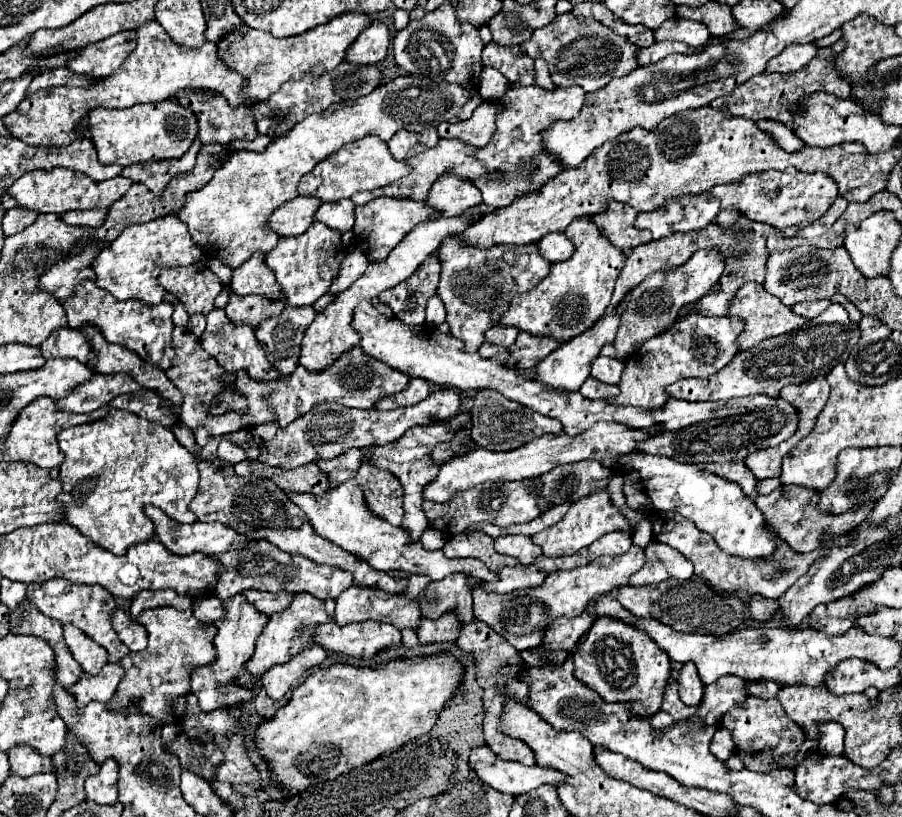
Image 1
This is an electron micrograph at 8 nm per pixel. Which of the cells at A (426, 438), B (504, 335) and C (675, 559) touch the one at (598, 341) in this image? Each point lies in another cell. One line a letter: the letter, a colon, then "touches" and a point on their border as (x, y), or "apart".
A: apart
B: apart
C: apart

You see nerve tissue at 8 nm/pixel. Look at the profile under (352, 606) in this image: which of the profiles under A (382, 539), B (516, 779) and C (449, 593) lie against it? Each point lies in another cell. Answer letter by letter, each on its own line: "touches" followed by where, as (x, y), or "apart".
A: touches (421, 574)
B: apart
C: touches (417, 602)

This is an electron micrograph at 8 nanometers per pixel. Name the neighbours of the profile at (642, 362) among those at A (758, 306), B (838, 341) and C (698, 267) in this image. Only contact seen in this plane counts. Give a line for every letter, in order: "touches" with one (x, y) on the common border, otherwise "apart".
A: touches (743, 328)
B: touches (699, 377)
C: touches (658, 333)

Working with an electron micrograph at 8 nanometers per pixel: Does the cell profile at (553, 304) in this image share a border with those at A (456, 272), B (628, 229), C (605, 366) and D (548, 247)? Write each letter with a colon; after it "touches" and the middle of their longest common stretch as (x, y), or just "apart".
A: touches (526, 291)
B: touches (606, 238)
C: apart
D: touches (573, 250)

